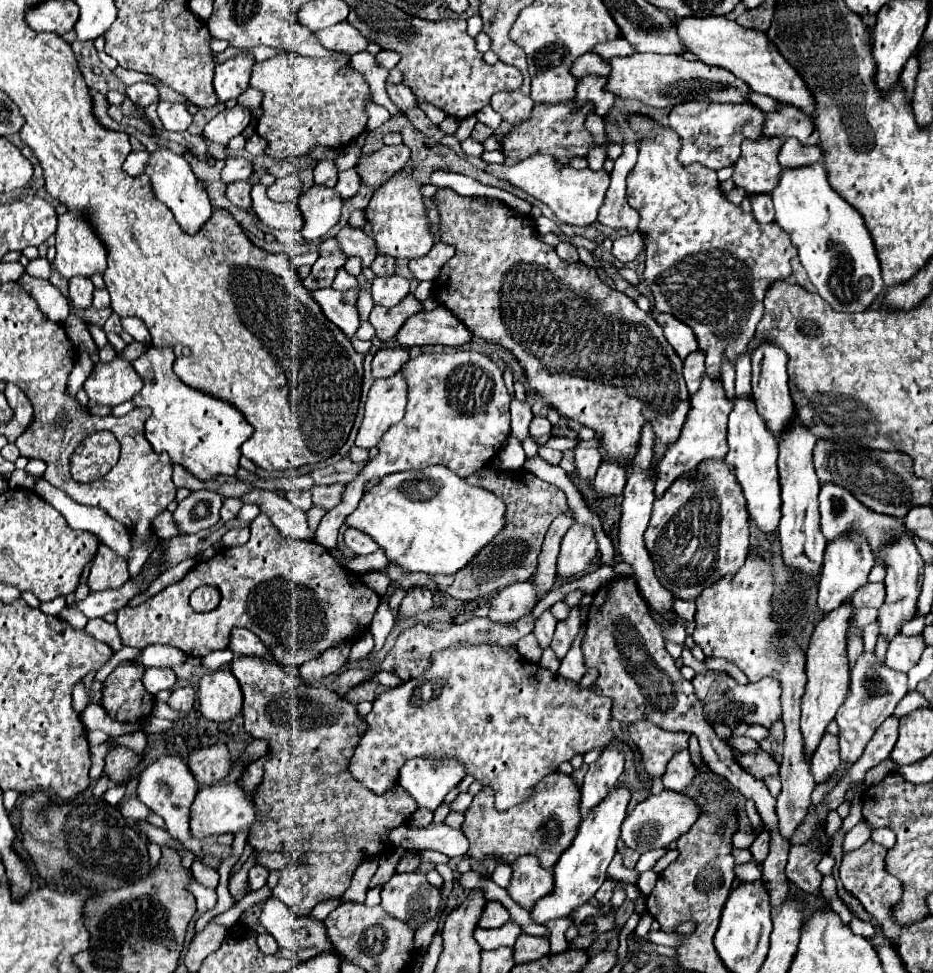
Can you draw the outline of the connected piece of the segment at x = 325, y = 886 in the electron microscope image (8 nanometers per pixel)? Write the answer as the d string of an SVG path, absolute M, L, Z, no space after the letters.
M247 655L247 657L233 657L233 661L231 661L231 671L235 673L237 681L241 683L243 697L245 697L245 707L243 707L245 731L247 731L251 737L255 737L255 739L265 739L265 741L269 741L271 753L273 753L273 757L265 763L265 775L263 775L263 781L261 781L261 785L259 785L259 789L257 789L257 795L255 795L255 801L257 801L257 805L259 805L259 813L263 815L263 821L257 823L257 825L251 829L251 833L249 833L249 843L251 843L253 849L257 849L257 851L291 851L291 853L297 855L297 857L305 857L305 861L301 863L301 867L299 867L299 863L291 863L289 867L283 869L283 875L281 875L281 879L279 879L279 885L273 889L273 895L275 895L277 899L281 899L283 903L287 903L293 911L299 911L299 915L301 915L301 913L309 913L319 901L329 899L329 897L341 897L343 891L349 887L351 875L355 873L357 865L359 865L365 857L383 855L383 853L391 851L391 845L389 845L389 841L387 841L387 831L389 831L391 827L397 827L399 823L407 823L409 817L411 817L411 813L413 813L417 807L415 807L415 801L413 801L407 793L405 793L405 797L397 797L397 795L401 795L401 791L397 791L397 789L395 789L395 791L389 791L387 795L375 795L373 791L365 789L359 781L355 781L353 775L347 771L347 763L349 763L349 759L351 759L351 755L353 755L353 751L355 751L355 747L357 747L357 743L359 743L359 735L363 735L363 727L365 727L365 719L361 719L361 717L357 715L357 707L355 707L355 705L343 701L341 695L337 695L335 691L329 691L329 689L325 689L325 687L301 685L301 681L299 681L295 675L287 675L281 665L275 665L273 661L267 661L267 659L263 659L263 657L253 657L253 655Z

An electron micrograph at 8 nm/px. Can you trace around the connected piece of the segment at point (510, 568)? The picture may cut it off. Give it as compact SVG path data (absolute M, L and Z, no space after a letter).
M485 467L483 471L477 471L475 475L469 475L465 479L471 485L479 485L487 491L493 491L507 507L505 513L505 527L495 535L495 539L483 547L473 561L457 571L455 575L429 575L437 587L445 593L449 593L453 599L461 601L475 601L475 599L489 599L497 591L527 581L537 567L537 557L541 553L543 537L553 523L555 517L567 513L569 505L565 499L565 493L541 479L537 479L533 473L519 469L519 471L497 471L491 467Z

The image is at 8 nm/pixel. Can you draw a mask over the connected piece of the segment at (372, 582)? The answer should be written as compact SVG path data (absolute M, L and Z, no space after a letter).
M371 571L371 573L363 575L363 577L361 577L361 581L363 581L363 583L367 583L367 587L371 587L373 591L377 591L377 595L383 595L383 593L385 593L385 589L387 589L387 585L391 583L389 575L387 575L387 573L383 573L383 571Z

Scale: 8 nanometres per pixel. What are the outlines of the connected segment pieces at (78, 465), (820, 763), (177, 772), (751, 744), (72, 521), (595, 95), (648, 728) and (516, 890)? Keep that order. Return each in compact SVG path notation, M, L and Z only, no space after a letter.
M109 431L87 437L71 457L70 473L75 481L92 482L107 475L119 461L119 441Z
M825 733L819 747L813 753L813 759L811 759L811 773L813 773L815 781L817 783L825 781L837 769L839 761L841 761L839 741L837 741L835 735Z
M167 755L167 757L159 757L157 761L153 761L153 763L139 775L137 799L147 805L149 809L153 809L156 814L164 819L166 830L173 838L177 839L177 841L181 841L181 843L185 843L185 847L187 847L191 853L203 855L203 861L205 861L209 867L217 869L215 859L211 859L209 855L203 853L201 843L197 843L197 839L195 839L195 837L191 835L191 831L189 831L189 815L191 815L191 813L189 813L189 807L191 807L191 803L193 803L193 799L195 799L195 795L197 795L197 789L199 789L199 785L195 783L195 779L193 779L189 767L185 765L185 761L179 759L179 757Z
M733 737L731 743L733 743L735 749L739 749L743 753L749 753L749 751L757 751L759 749L759 743L753 741L753 739L749 739L749 737Z
M41 481L35 485L35 493L51 503L57 511L63 513L67 523L73 529L79 531L89 531L101 539L101 543L107 543L113 551L117 551L123 559L129 559L133 545L131 545L131 535L129 531L115 519L111 519L105 511L95 509L95 507L85 507L75 503L69 495L65 497L63 491L51 487L49 483Z
M595 75L579 79L579 93L577 93L573 111L579 111L587 103L593 103L597 107L597 115L603 117L613 105L613 95L605 89L605 85L607 85L607 79L595 77Z
M647 721L631 723L629 737L631 741L635 741L641 753L645 773L651 779L663 777L669 759L681 749L687 749L687 739L689 739L687 733L663 731L661 727L655 727L653 723L647 723Z
M521 855L515 863L511 863L513 877L509 881L507 893L509 897L525 909L531 909L537 899L551 891L553 871L543 869L535 855Z

